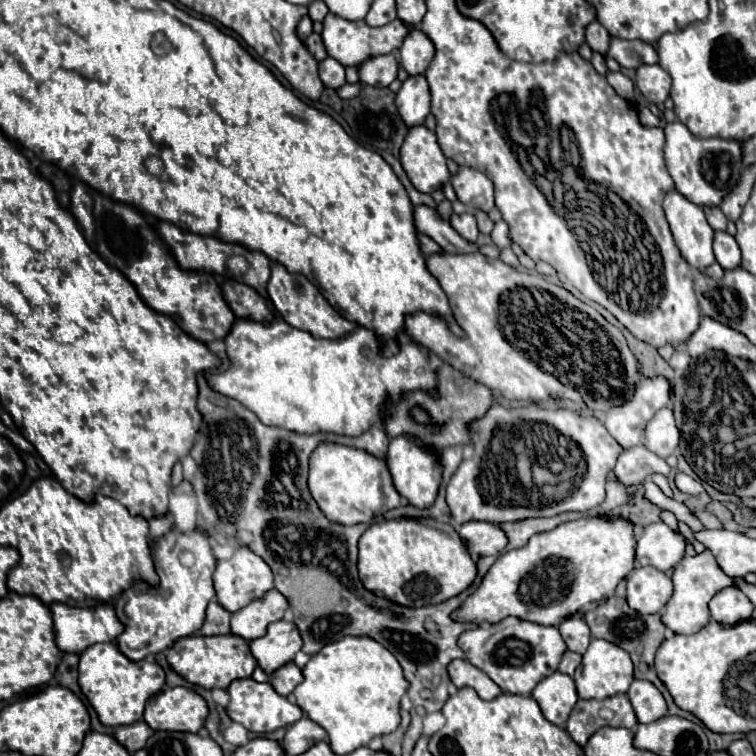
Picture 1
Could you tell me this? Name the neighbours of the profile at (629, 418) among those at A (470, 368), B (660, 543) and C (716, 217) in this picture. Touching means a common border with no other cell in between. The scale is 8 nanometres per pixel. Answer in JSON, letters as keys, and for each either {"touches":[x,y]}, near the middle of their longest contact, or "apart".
{"A":{"touches":[626,400]},"B":"apart","C":"apart"}

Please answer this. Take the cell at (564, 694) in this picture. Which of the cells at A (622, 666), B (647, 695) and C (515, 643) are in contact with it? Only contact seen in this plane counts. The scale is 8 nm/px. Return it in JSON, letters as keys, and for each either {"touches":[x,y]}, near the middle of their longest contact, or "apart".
{"A":{"touches":[575,686]},"B":"apart","C":{"touches":[541,680]}}

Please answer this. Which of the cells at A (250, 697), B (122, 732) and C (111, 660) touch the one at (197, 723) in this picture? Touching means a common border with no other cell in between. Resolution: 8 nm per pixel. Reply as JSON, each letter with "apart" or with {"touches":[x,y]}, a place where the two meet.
{"A":"apart","B":{"touches":[149,725]},"C":{"touches":[148,700]}}

